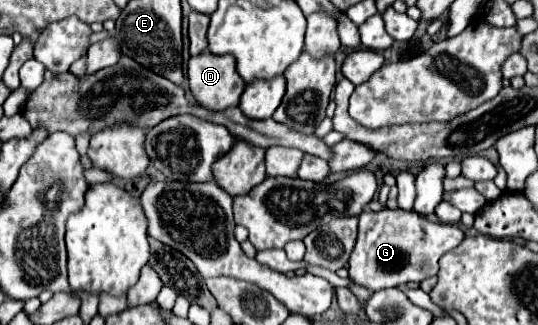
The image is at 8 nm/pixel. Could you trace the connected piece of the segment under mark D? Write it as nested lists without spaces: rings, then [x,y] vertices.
[[[203,51],[187,65],[187,79],[195,101],[211,111],[239,105],[245,81],[237,75],[233,55],[213,55]]]

